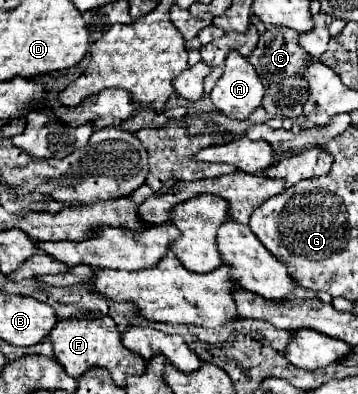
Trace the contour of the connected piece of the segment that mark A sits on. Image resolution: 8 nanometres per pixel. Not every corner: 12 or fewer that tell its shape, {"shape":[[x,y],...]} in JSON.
{"shape":[[232,51],[210,93],[230,119],[260,107],[264,85],[254,67]]}

